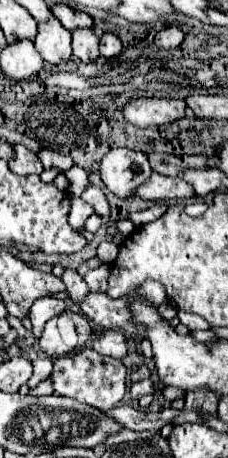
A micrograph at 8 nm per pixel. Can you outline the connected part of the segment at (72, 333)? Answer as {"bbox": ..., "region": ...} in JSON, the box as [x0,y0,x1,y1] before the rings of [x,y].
{"bbox":[41,307,93,357],"region":[[[67,307],[61,315],[55,315],[45,323],[41,349],[49,353],[49,357],[61,357],[81,349],[87,339],[91,339],[91,333],[93,329],[89,319]]]}

